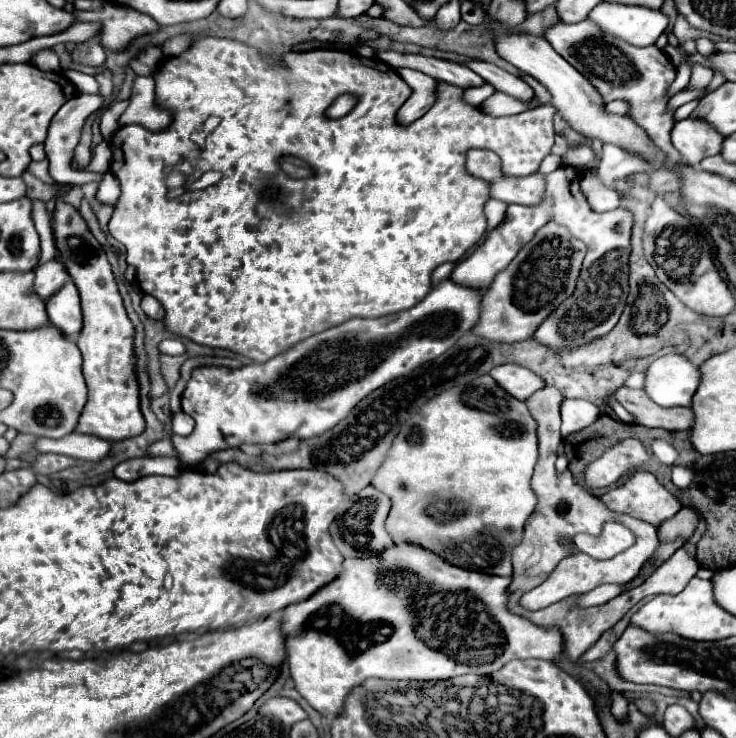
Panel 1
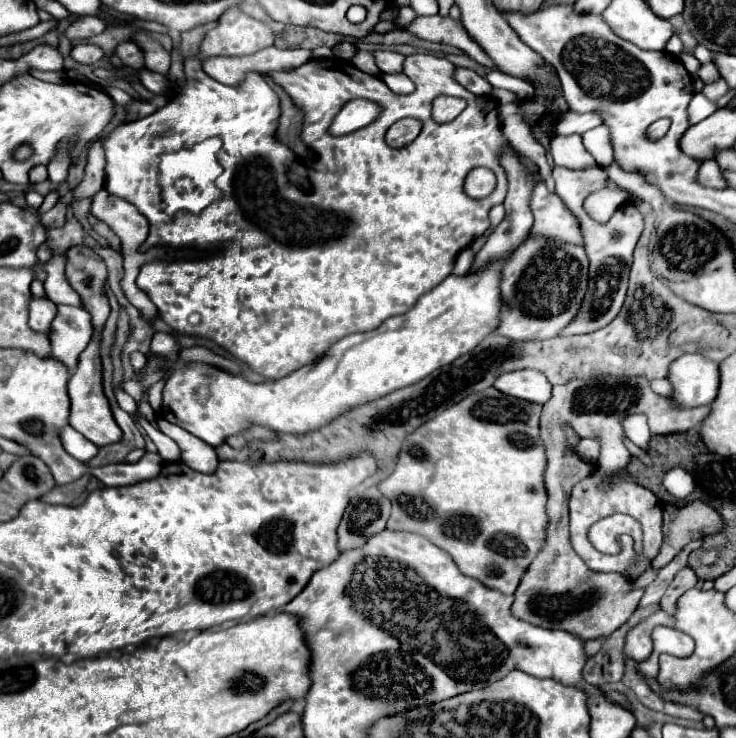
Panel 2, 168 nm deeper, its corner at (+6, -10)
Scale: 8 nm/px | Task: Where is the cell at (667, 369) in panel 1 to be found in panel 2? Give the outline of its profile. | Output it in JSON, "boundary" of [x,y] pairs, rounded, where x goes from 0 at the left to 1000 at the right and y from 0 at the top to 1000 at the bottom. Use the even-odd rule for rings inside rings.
{"boundary":[[[932,478],[924,486],[918,486],[910,495],[910,505],[908,514],[916,522],[916,533],[910,535],[910,541],[927,551],[948,551],[948,549],[962,549],[965,541],[962,538],[973,538],[976,535],[976,514],[978,514],[978,500],[976,492],[957,484],[954,478]]]}

